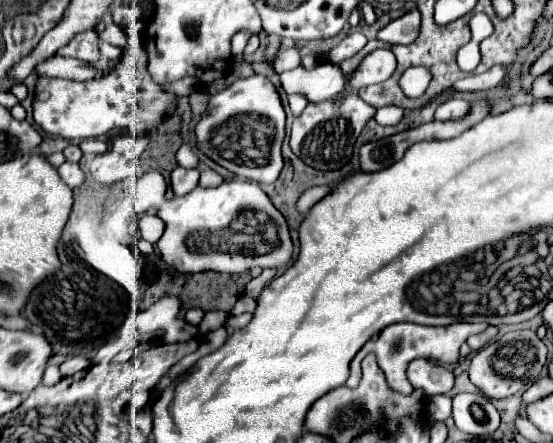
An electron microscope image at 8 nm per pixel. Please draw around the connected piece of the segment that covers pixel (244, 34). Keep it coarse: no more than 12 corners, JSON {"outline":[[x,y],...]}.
{"outline":[[239,31],[231,41],[233,56],[243,53],[251,33]]}

